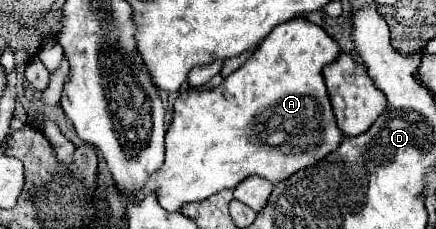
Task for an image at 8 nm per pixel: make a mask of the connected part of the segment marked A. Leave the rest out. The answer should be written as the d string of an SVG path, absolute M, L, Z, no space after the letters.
M297 17L289 23L277 25L255 49L249 61L233 71L219 87L191 87L183 91L173 105L173 121L165 135L165 163L149 179L149 185L139 193L139 199L149 191L157 191L163 209L179 211L183 203L203 201L221 189L233 189L249 175L259 175L277 183L333 153L343 139L343 133L335 125L323 81L323 67L339 55L341 47L321 27Z

